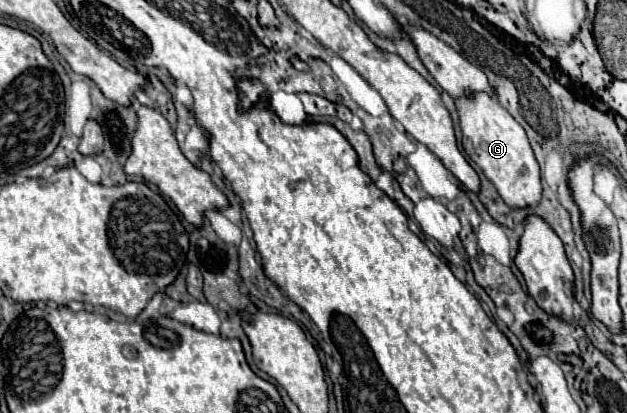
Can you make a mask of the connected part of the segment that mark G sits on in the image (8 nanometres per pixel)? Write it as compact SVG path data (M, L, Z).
M470 92L456 98L454 104L462 130L462 148L470 156L470 160L480 166L484 176L496 186L502 200L512 208L536 204L542 196L540 168L528 144L524 128L488 92Z

